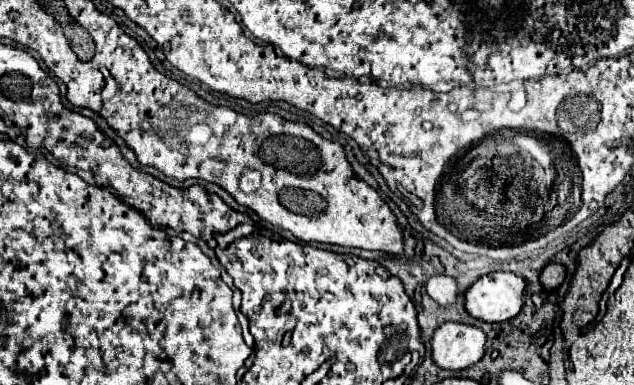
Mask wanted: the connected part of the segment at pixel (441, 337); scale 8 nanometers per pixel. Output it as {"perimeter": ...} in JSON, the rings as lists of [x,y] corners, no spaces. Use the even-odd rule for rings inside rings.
{"perimeter":[[[442,323],[432,335],[432,361],[440,369],[466,369],[484,355],[486,335],[482,329],[464,323]]]}

